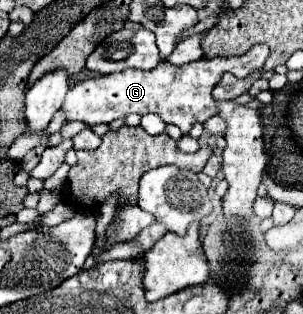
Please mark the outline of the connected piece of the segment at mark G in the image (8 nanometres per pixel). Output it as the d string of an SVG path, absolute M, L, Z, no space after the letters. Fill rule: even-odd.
M254 45L248 53L240 57L214 57L214 59L198 59L186 65L170 65L162 61L156 69L140 71L140 69L124 69L112 75L100 75L94 79L86 79L76 83L62 105L68 121L86 121L90 127L96 123L112 123L114 119L124 119L130 113L146 115L156 113L164 123L178 125L182 133L188 133L194 123L204 125L210 117L218 115L216 99L212 97L212 89L222 79L222 73L230 71L236 77L248 77L250 73L262 69L268 57L266 45Z

